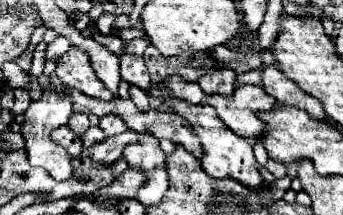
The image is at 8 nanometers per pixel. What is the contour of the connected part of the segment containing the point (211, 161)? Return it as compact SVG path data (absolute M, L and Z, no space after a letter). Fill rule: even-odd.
M167 99L165 103L169 105L169 109L173 113L179 113L183 119L187 119L189 125L193 127L193 133L197 133L197 137L201 139L201 145L203 145L201 167L205 169L207 175L211 175L211 177L233 177L233 179L237 179L249 187L261 185L263 177L257 171L253 147L249 145L247 139L235 135L229 127L225 127L225 123L217 117L217 113L211 105L191 105L191 103L181 101L181 99ZM209 153L213 153L213 155L209 155Z

